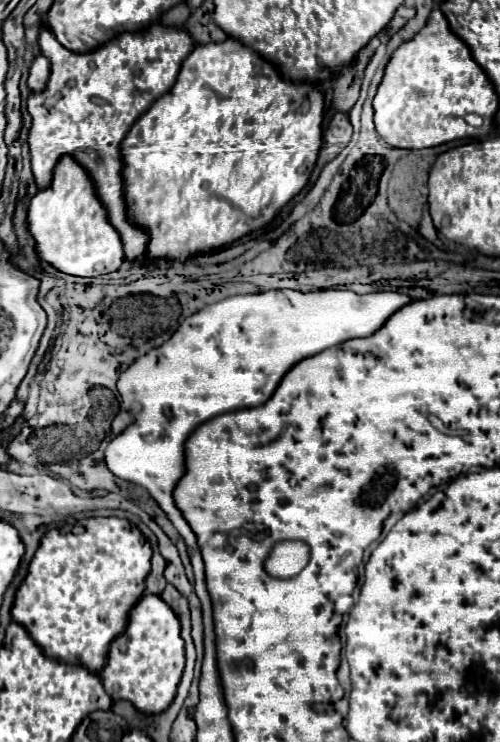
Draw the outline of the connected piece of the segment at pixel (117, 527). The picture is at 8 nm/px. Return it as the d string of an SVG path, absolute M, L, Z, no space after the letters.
M91 515L79 519L73 527L61 527L47 531L35 551L29 573L19 585L13 601L13 621L27 627L31 639L43 647L45 655L85 665L91 673L101 673L105 667L105 655L109 643L119 637L127 627L127 615L131 607L145 593L145 577L151 569L151 545L137 525L131 525L121 517Z

